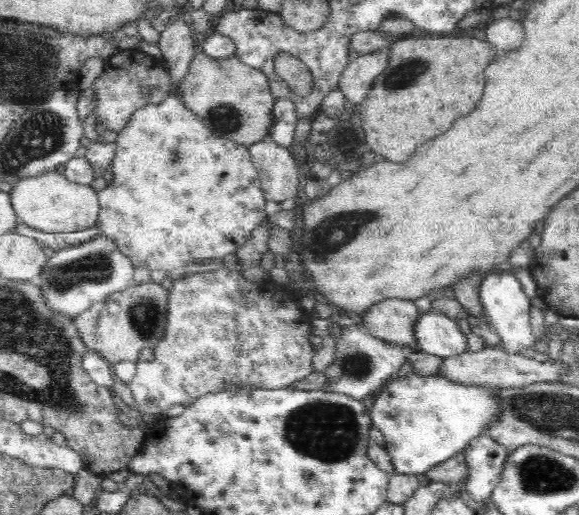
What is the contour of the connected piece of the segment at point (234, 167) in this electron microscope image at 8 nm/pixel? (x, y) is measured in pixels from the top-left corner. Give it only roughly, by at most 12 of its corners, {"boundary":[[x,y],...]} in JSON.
{"boundary":[[178,98],[165,101],[116,138],[99,236],[135,268],[227,260],[269,217],[248,146]]}

